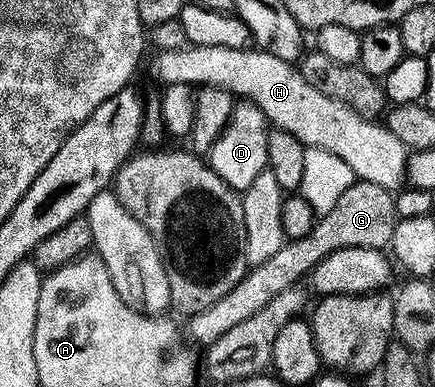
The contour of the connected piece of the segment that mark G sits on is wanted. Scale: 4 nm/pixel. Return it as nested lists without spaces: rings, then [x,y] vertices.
[[[357,180],[345,192],[341,192],[341,200],[337,200],[335,207],[316,221],[315,226],[304,238],[293,238],[284,241],[283,247],[265,264],[253,266],[217,304],[213,304],[205,312],[197,312],[186,319],[191,329],[191,338],[200,342],[203,348],[212,346],[233,324],[241,324],[241,320],[249,320],[253,312],[261,312],[273,296],[277,296],[291,285],[300,281],[299,277],[310,275],[311,270],[330,253],[341,248],[371,248],[383,250],[390,247],[391,237],[395,231],[395,194],[390,189]]]

